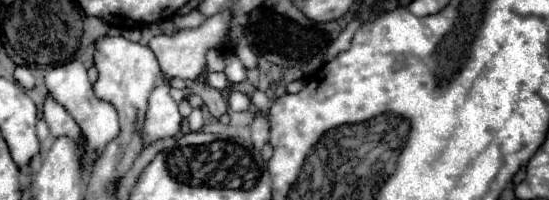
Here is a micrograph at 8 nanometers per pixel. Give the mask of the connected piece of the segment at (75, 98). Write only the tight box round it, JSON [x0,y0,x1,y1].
[45,61,119,153]

